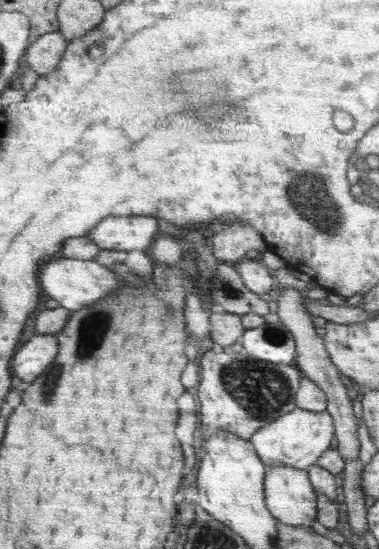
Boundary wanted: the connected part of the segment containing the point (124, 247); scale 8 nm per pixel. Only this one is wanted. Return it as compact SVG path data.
M148 215L108 217L87 236L101 250L129 252L134 249L146 251L161 231L157 218Z

